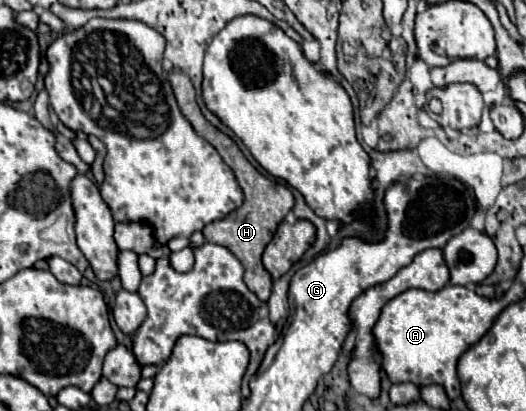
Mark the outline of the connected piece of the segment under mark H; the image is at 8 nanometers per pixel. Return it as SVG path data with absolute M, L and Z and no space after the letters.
M171 70L169 72L169 82L173 86L173 92L175 92L175 98L179 102L179 108L183 112L183 116L191 122L193 130L201 138L205 138L211 146L215 146L215 150L219 152L219 156L223 158L223 162L233 170L239 186L243 186L243 194L245 194L245 202L243 202L241 208L237 208L229 216L225 216L223 220L215 220L215 222L207 224L203 228L203 234L205 234L205 238L209 242L227 246L241 260L241 264L245 268L245 284L249 286L251 292L255 292L261 300L267 302L267 298L271 294L273 280L271 280L269 272L261 264L261 254L263 254L265 246L269 244L269 240L273 238L273 230L277 230L277 226L283 222L283 218L287 216L287 212L293 208L295 198L293 198L293 194L289 192L289 188L285 184L281 184L277 180L271 180L271 178L265 178L261 172L257 172L251 166L251 162L243 156L243 152L237 148L237 144L227 134L219 132L215 126L211 126L203 118L203 114L201 114L201 110L199 110L199 106L195 102L195 88L193 88L193 84L191 84L191 80L189 80L187 74L183 74L179 70Z

